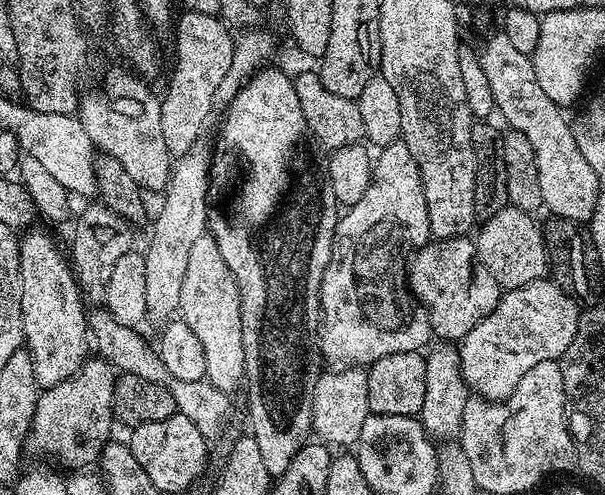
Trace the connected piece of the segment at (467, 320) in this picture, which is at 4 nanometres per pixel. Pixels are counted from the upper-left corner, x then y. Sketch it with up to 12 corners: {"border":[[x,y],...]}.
{"border":[[469,235],[413,253],[408,283],[442,342],[498,304]]}

